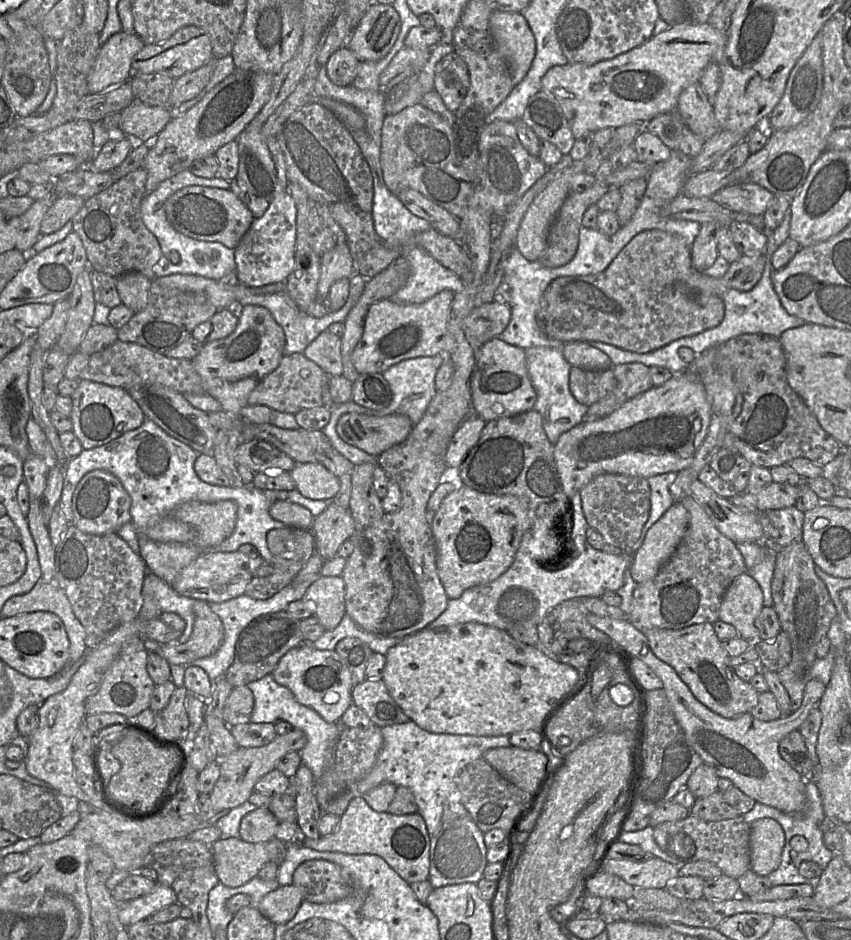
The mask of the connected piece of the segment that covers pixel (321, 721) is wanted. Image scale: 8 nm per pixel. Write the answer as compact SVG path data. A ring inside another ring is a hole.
M272 674L247 684L254 696L254 707L250 721L253 723L275 723L278 720L289 722L294 728L302 730L307 736L306 746L299 752L301 764L310 769L314 780L318 780L333 764L336 744L344 726L327 722L319 713L301 704L292 691L277 683Z

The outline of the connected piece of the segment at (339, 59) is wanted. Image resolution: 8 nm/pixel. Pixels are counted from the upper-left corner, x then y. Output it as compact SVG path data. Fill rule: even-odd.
M344 45L336 50L327 60L325 64L327 76L337 86L349 86L357 76L362 62Z

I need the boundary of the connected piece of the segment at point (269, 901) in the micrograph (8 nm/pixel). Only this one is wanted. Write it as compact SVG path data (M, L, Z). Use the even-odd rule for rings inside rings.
M294 884L279 886L257 905L260 912L274 924L286 924L296 915L304 901Z

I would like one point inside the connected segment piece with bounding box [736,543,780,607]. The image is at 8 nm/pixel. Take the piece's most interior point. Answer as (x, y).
(760, 560)

